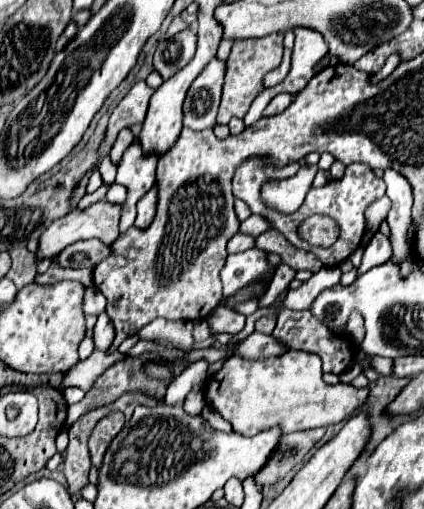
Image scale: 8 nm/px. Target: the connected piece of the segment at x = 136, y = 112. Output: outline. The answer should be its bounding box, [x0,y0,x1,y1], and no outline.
[99,81,153,157]

